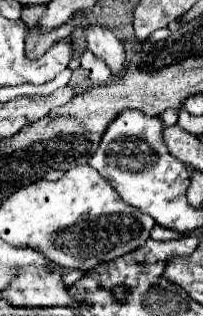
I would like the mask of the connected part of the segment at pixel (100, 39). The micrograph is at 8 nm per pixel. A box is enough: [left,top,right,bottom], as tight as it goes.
[83,24,125,76]

